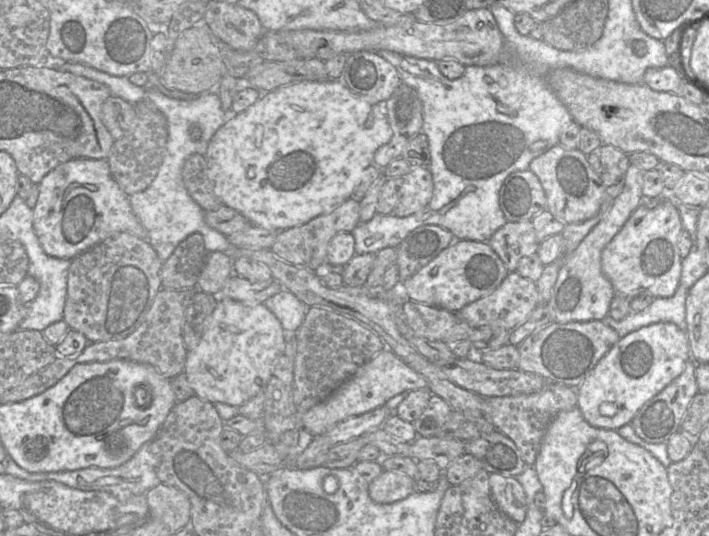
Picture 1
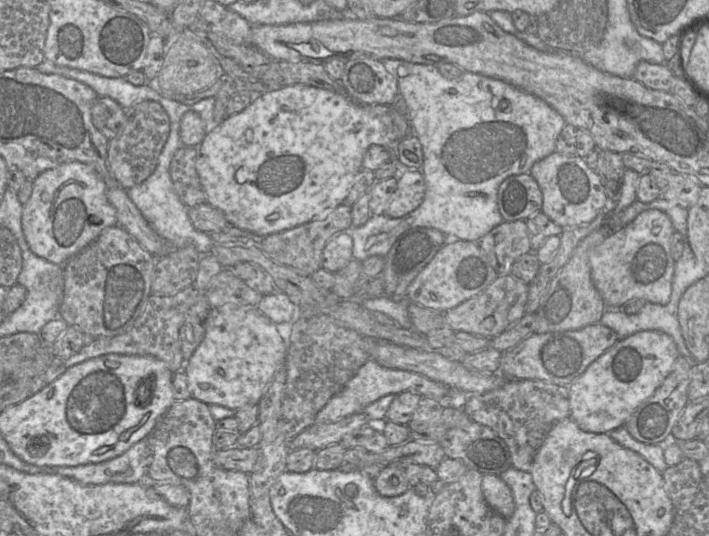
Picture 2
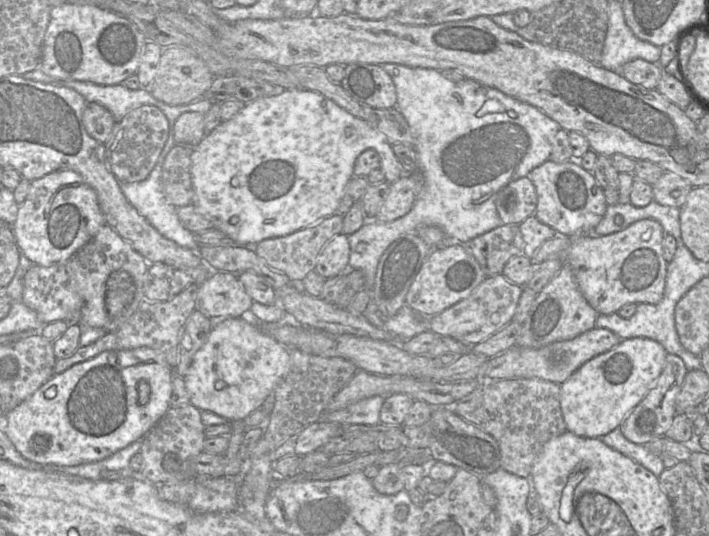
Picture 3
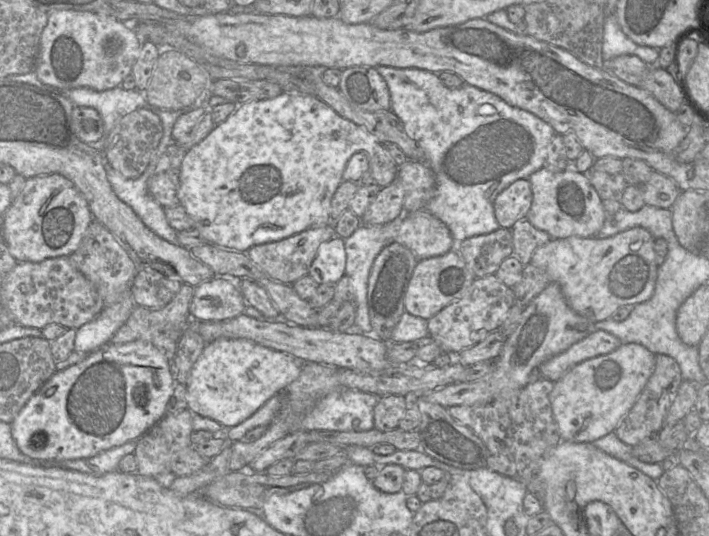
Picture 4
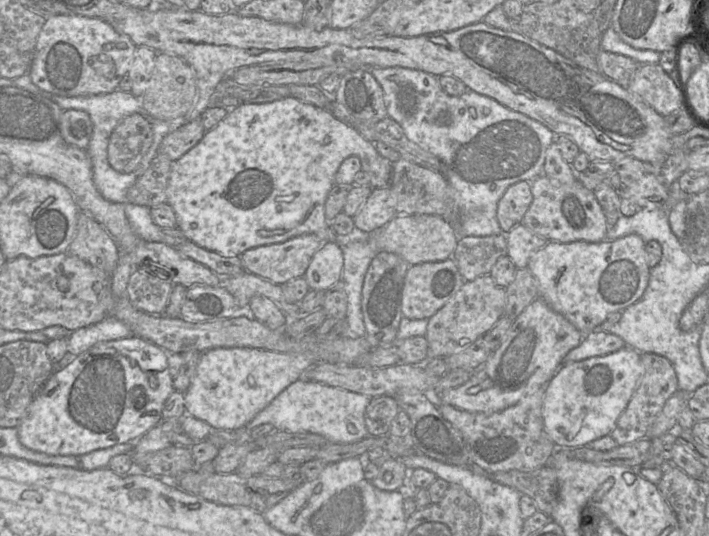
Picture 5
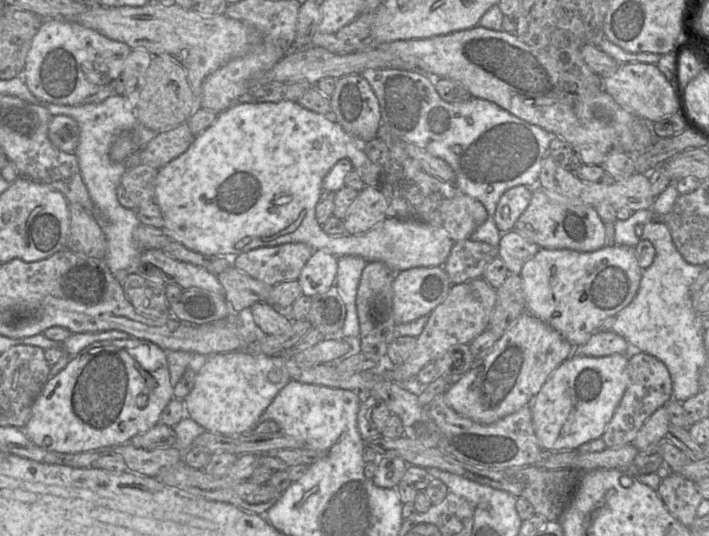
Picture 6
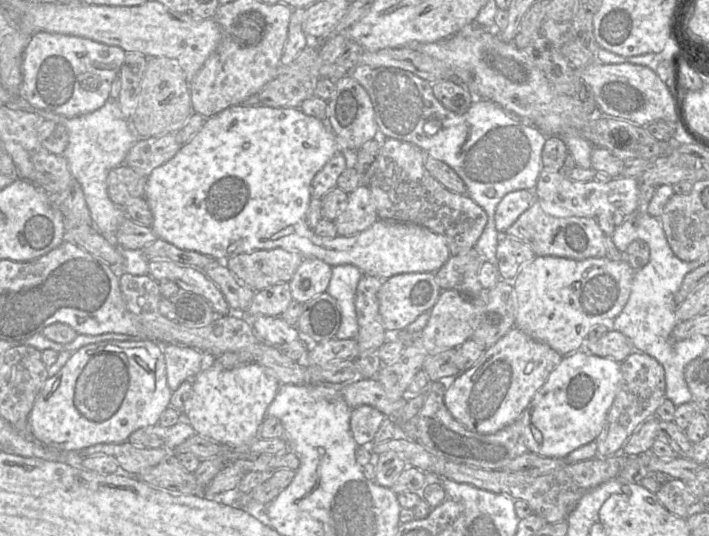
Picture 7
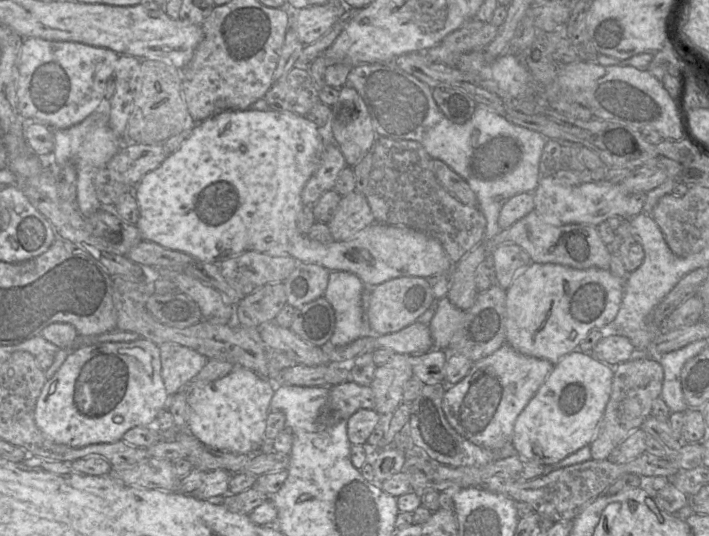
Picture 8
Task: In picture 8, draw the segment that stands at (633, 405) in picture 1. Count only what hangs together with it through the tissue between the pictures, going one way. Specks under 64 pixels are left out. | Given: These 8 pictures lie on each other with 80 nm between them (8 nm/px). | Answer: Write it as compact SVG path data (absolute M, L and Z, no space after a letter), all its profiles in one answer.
M582 352L563 356L515 421L511 442L516 453L547 466L589 445L597 435L613 377L613 368Z

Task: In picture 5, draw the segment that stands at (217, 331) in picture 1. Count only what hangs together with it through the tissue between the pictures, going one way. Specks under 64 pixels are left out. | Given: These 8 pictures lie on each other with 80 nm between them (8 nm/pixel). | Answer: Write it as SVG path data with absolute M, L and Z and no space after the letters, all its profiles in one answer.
M220 347L204 351L192 383L185 392L186 415L205 421L218 430L243 428L316 362L317 357L311 352L281 353L251 347Z

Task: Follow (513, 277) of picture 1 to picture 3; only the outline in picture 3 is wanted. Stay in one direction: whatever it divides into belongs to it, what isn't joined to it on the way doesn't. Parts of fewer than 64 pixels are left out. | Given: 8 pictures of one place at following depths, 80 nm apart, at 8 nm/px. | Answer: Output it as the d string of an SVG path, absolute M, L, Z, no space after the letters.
M502 274L488 276L467 298L428 319L428 330L472 347L512 321L522 292L523 287L510 282Z

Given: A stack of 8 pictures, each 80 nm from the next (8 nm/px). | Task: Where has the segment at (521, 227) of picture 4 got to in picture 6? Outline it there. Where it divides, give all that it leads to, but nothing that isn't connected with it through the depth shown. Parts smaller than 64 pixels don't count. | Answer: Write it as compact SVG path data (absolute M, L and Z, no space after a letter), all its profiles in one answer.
M511 230L501 234L498 256L505 262L510 274L520 274L523 264L533 257L540 247L523 235Z

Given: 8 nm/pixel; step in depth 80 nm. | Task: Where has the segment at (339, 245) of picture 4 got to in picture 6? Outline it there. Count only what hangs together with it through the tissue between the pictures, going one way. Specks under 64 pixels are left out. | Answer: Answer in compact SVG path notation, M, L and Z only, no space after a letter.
M315 250L297 279L302 294L313 297L329 290L335 284L337 269L338 257L327 250Z

